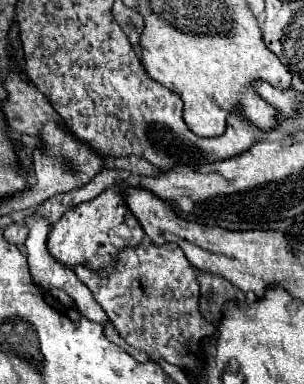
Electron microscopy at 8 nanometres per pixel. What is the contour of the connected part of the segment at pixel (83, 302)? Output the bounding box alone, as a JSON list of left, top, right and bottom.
[27,217,107,323]

